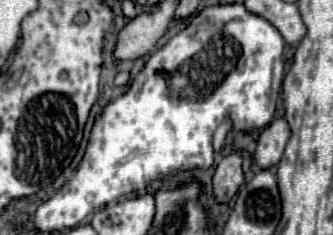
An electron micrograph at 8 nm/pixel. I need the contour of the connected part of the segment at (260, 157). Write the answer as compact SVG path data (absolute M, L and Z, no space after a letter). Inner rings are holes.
M274 119L258 137L258 147L254 153L256 165L260 169L274 167L284 153L284 145L288 137L290 137L290 127L286 119Z

